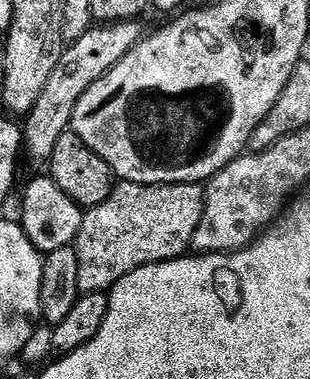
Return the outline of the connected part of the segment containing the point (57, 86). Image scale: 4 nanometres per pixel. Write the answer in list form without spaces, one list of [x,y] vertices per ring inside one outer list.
[[[139,21],[119,22],[117,24],[100,24],[97,30],[88,30],[76,43],[69,45],[64,54],[58,60],[58,68],[50,72],[50,80],[46,80],[46,88],[42,88],[42,96],[38,96],[38,104],[26,115],[22,122],[24,132],[23,157],[32,162],[47,163],[51,159],[56,145],[60,139],[69,133],[72,113],[76,107],[76,102],[126,52],[130,52],[141,40]]]

